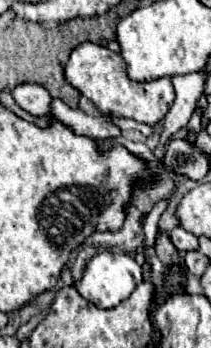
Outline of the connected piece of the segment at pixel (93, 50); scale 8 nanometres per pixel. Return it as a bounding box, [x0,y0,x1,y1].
[66,42,174,126]

